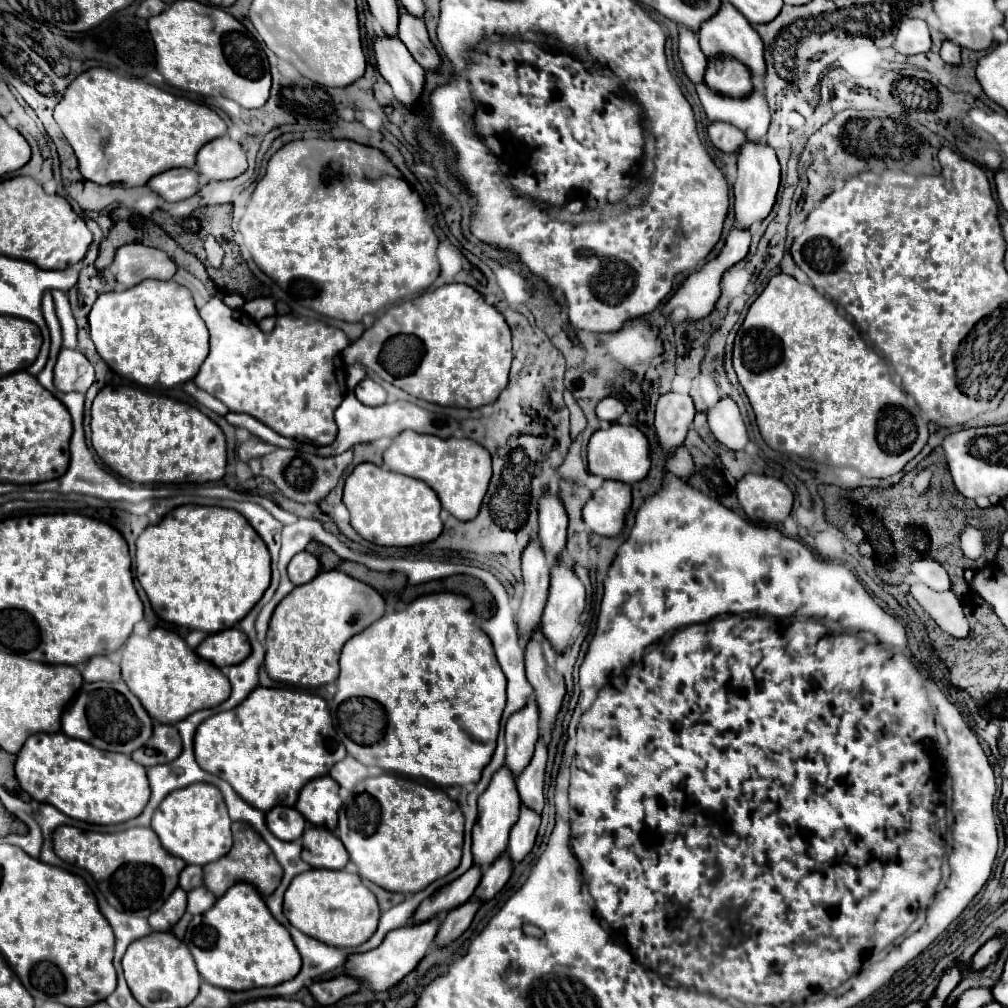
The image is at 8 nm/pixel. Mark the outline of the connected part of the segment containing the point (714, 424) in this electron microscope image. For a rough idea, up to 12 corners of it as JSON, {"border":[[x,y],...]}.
{"border":[[720,398],[708,410],[718,442],[742,450],[748,442],[738,404]]}

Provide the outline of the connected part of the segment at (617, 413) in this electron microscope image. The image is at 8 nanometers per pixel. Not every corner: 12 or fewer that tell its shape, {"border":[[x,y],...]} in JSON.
{"border":[[604,398],[596,406],[602,422],[616,422],[624,414],[618,398]]}

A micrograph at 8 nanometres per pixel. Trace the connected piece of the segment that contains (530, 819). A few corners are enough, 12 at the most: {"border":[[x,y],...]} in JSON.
{"border":[[522,806],[506,856],[522,862],[532,850],[540,816]]}

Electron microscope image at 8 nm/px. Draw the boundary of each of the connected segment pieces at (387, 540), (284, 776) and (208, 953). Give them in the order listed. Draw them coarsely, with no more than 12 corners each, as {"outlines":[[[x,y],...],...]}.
{"outlines":[[[362,462],[344,484],[354,530],[380,546],[442,532],[428,484]],[[258,686],[200,724],[202,770],[268,812],[346,756],[324,698]],[[234,884],[194,916],[184,942],[226,990],[300,970],[260,892]]]}

